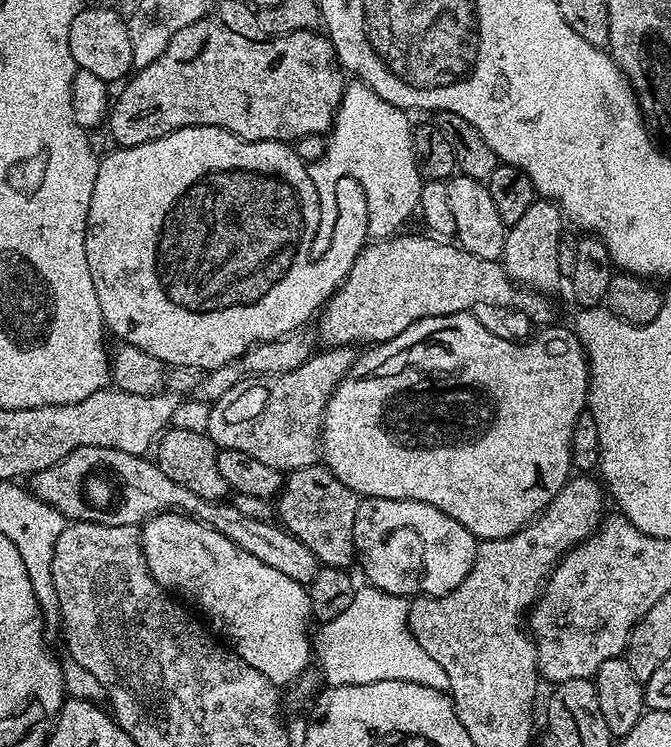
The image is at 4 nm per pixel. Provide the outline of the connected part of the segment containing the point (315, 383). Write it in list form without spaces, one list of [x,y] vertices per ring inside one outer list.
[[[355,347],[328,348],[324,352],[317,351],[302,366],[277,376],[247,376],[239,380],[222,398],[218,398],[210,406],[210,426],[207,434],[216,444],[217,449],[229,448],[242,450],[242,454],[250,454],[250,458],[258,458],[258,462],[266,462],[266,466],[274,466],[285,474],[295,468],[309,468],[317,463],[322,452],[322,429],[324,411],[334,394],[334,390],[342,382],[344,375],[352,369],[358,352]]]

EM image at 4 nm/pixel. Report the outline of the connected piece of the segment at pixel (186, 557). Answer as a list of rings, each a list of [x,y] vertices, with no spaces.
[[[162,512],[158,516],[149,517],[142,525],[140,541],[144,547],[146,566],[161,588],[177,597],[185,596],[180,598],[189,605],[197,604],[212,619],[211,627],[220,628],[219,635],[227,641],[232,651],[247,664],[254,666],[258,674],[266,674],[272,684],[283,686],[291,680],[292,683],[299,681],[309,671],[308,660],[310,664],[314,648],[310,643],[308,620],[313,619],[313,614],[312,597],[305,585],[294,582],[294,578],[288,578],[279,570],[274,570],[274,566],[266,566],[266,562],[258,562],[254,554],[248,554],[230,538],[218,534],[218,530],[195,520],[193,516],[184,515],[183,512]]]

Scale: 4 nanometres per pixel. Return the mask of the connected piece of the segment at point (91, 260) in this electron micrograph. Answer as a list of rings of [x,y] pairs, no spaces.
[[[193,126],[179,128],[157,140],[148,140],[145,144],[117,147],[108,157],[98,163],[98,174],[94,178],[94,194],[90,198],[90,214],[86,230],[86,262],[90,266],[90,278],[94,278],[94,294],[98,294],[98,310],[102,310],[105,329],[117,337],[117,341],[138,346],[146,354],[163,360],[165,365],[198,366],[211,370],[226,366],[226,362],[237,360],[256,344],[267,340],[277,340],[297,330],[303,329],[308,319],[315,317],[328,303],[333,292],[350,274],[358,254],[364,249],[368,234],[368,207],[366,190],[354,178],[339,177],[340,189],[336,200],[340,203],[340,217],[332,224],[328,242],[328,255],[322,260],[312,260],[308,255],[312,249],[312,239],[321,231],[320,196],[316,193],[316,184],[309,165],[301,160],[295,147],[279,140],[243,140],[240,136],[227,132],[224,128]]]

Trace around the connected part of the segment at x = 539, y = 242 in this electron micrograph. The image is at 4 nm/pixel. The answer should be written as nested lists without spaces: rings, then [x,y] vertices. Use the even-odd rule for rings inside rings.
[[[537,198],[530,206],[530,210],[526,210],[526,214],[518,218],[518,222],[510,225],[504,237],[502,263],[517,285],[537,294],[552,294],[552,291],[562,283],[558,270],[558,242],[565,231],[564,213],[556,203],[543,198]]]

